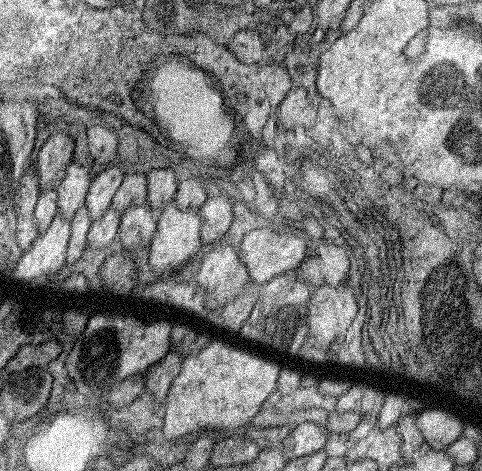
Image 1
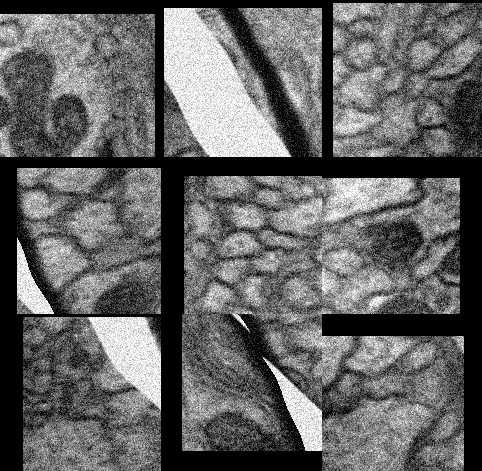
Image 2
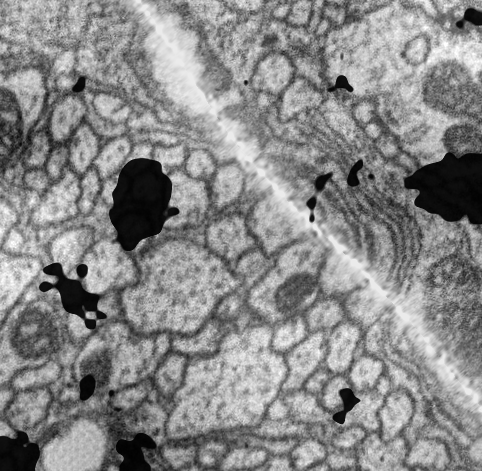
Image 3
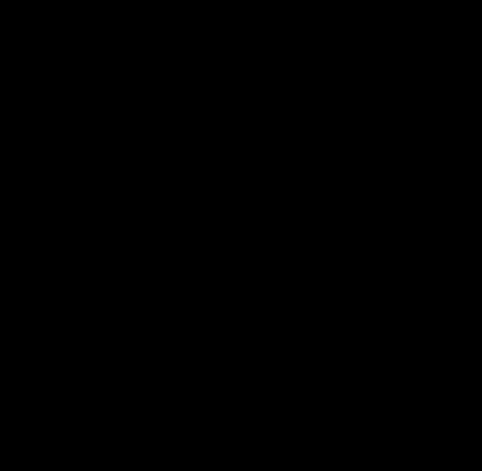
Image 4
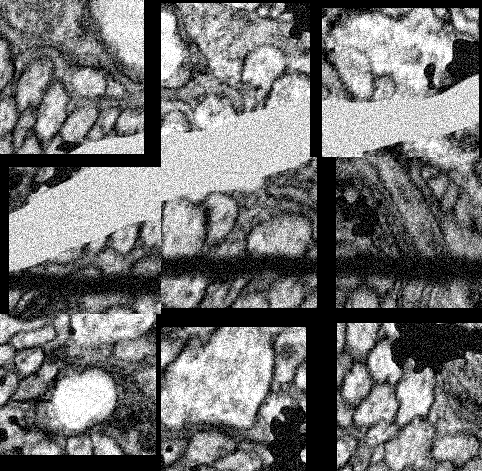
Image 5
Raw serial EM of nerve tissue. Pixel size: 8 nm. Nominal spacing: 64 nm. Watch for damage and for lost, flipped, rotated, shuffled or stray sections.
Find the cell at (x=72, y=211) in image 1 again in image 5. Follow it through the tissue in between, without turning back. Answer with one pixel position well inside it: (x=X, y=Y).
(x=53, y=112)

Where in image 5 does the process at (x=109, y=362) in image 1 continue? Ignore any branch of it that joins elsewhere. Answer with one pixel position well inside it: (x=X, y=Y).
(x=107, y=315)

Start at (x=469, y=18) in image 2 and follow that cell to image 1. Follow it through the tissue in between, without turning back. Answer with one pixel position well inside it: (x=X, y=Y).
(x=268, y=463)

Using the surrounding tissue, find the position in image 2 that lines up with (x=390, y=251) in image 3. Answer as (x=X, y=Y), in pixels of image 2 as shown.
(x=228, y=370)

